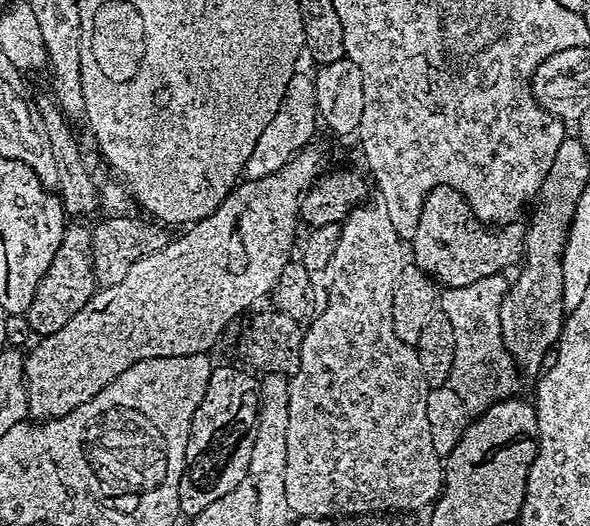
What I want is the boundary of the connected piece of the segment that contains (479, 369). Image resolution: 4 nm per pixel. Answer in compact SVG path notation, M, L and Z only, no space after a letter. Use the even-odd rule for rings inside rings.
M495 274L462 288L449 286L441 289L438 294L439 313L445 314L450 320L450 328L454 328L454 368L450 385L454 392L458 392L458 400L462 400L462 404L470 412L489 410L496 402L503 402L517 393L518 363L504 346L500 332L500 309L509 285L509 279L504 274Z

